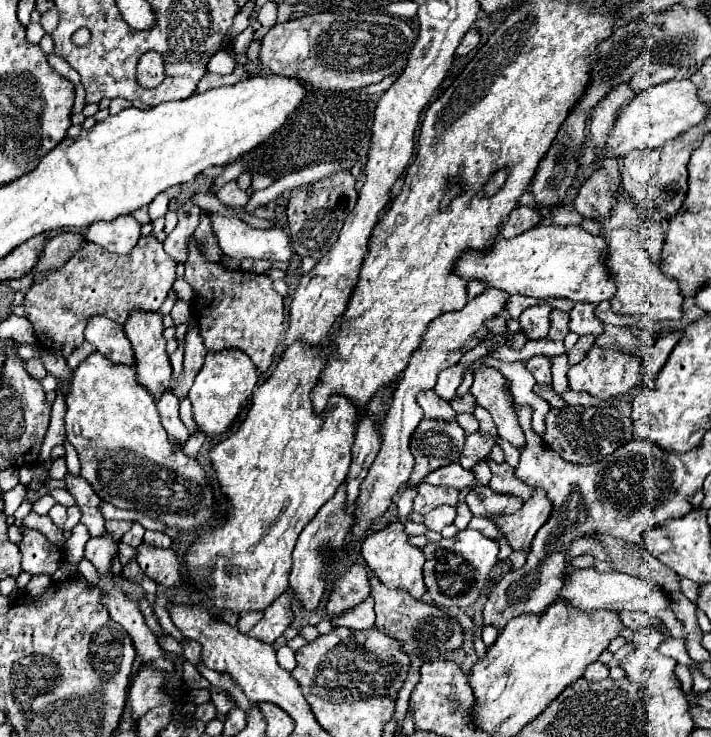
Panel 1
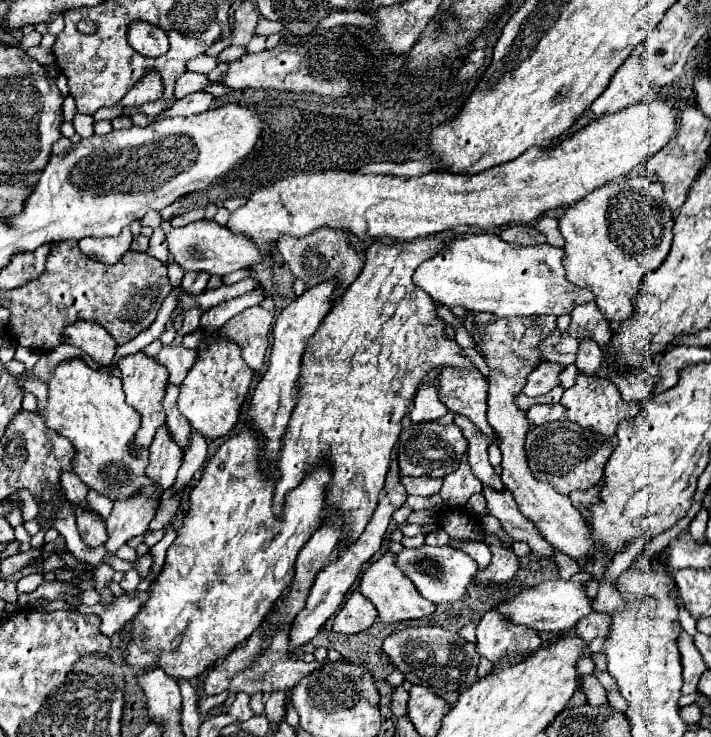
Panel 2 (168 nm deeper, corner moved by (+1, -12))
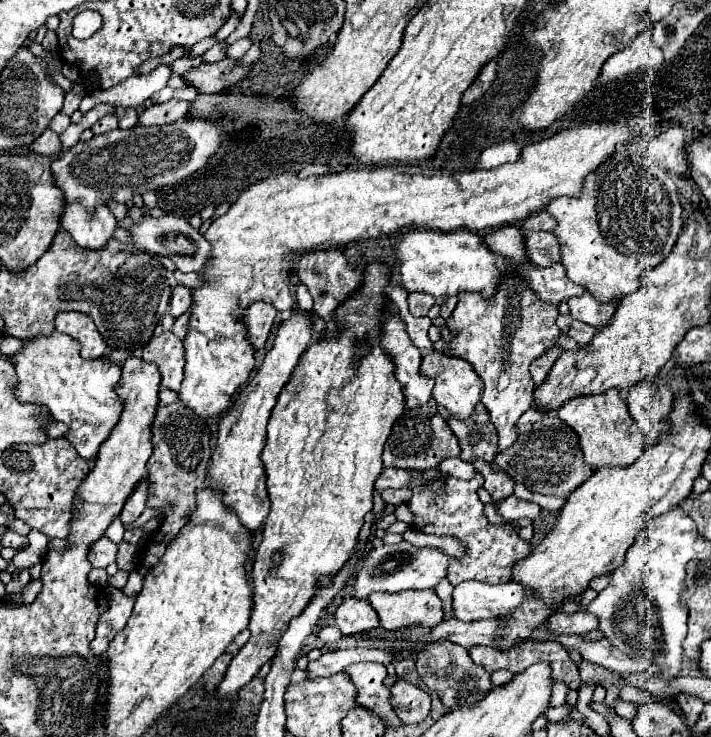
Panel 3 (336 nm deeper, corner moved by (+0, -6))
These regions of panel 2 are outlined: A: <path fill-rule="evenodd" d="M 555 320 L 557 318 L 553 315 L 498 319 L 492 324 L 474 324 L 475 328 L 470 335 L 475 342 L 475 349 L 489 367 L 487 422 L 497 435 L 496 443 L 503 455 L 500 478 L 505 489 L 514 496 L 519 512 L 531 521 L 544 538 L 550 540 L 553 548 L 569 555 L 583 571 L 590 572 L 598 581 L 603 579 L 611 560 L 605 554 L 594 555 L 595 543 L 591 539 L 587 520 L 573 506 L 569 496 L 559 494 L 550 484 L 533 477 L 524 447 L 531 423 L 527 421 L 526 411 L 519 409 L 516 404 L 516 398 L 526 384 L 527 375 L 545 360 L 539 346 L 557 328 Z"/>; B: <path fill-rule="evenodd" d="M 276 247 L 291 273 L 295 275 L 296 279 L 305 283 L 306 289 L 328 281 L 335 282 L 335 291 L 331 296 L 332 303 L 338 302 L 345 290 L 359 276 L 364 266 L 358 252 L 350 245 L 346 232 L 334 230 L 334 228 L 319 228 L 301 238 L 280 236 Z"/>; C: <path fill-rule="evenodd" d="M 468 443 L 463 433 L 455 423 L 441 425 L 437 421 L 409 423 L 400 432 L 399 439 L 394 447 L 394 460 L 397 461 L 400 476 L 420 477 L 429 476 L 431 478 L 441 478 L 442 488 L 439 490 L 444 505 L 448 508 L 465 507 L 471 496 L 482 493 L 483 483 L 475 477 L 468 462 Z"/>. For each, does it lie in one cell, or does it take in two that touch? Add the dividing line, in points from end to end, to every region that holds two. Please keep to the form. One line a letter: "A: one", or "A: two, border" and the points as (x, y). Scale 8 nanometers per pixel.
A: one
B: one
C: two, border (466, 454), (460, 460), (455, 471), (441, 478)

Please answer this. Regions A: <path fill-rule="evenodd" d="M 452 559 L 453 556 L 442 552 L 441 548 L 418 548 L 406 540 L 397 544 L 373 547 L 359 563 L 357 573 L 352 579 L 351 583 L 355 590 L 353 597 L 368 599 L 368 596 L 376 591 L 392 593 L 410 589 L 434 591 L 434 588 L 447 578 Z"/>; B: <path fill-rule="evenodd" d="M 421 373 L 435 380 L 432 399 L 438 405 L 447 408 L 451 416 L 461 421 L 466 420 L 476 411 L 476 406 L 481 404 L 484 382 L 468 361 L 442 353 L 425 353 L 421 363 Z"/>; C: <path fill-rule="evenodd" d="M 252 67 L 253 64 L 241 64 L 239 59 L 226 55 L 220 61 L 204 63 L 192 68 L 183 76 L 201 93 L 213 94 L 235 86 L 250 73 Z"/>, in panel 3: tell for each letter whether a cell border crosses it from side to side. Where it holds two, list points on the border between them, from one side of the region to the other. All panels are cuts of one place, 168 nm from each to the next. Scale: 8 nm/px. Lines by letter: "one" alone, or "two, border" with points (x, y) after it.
A: one
B: one
C: one

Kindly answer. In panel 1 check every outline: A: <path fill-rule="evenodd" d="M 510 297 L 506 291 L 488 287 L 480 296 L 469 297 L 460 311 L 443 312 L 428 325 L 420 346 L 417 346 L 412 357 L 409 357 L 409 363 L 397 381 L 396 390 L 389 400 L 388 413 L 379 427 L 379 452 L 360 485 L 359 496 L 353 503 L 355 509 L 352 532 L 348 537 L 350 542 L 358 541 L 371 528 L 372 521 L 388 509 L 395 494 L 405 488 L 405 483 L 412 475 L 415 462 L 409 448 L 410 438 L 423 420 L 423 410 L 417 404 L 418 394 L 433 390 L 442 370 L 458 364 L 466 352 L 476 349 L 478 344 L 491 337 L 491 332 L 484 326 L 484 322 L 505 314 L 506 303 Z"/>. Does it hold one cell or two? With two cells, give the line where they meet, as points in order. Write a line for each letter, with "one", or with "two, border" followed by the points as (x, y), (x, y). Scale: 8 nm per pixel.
A: one

